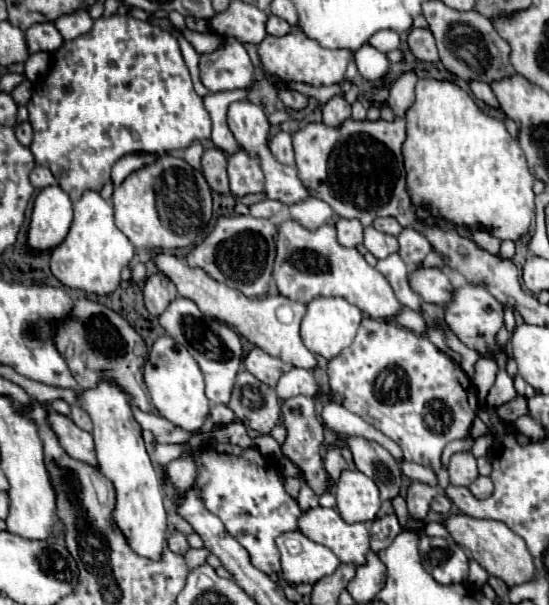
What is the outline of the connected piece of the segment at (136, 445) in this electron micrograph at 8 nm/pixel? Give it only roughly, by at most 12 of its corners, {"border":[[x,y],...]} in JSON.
{"border":[[79,394],[93,420],[113,520],[135,554],[159,560],[167,514],[129,396]]}

